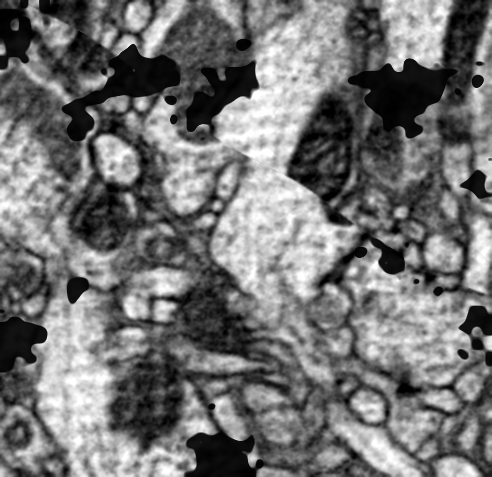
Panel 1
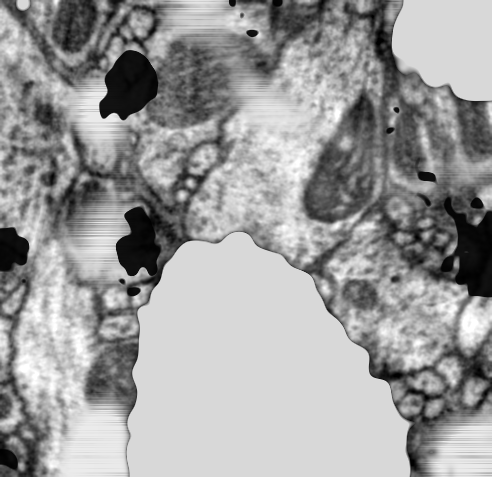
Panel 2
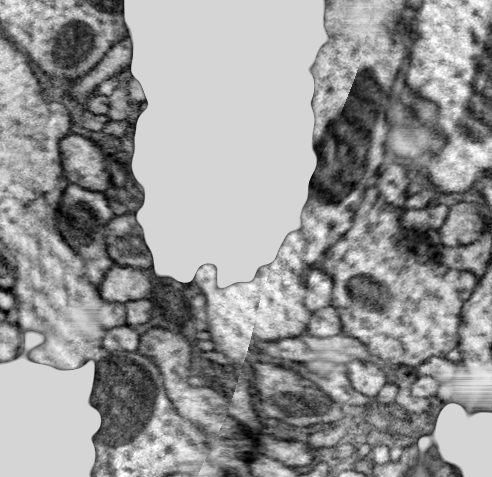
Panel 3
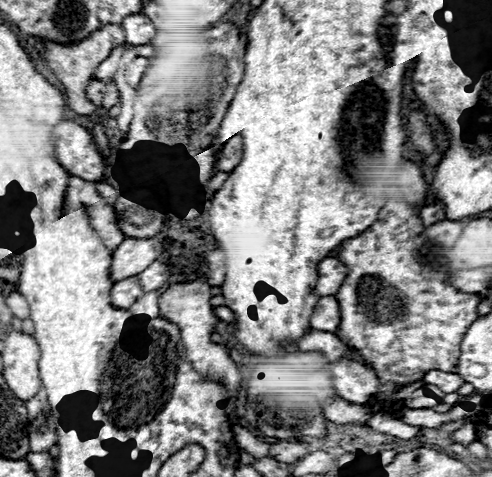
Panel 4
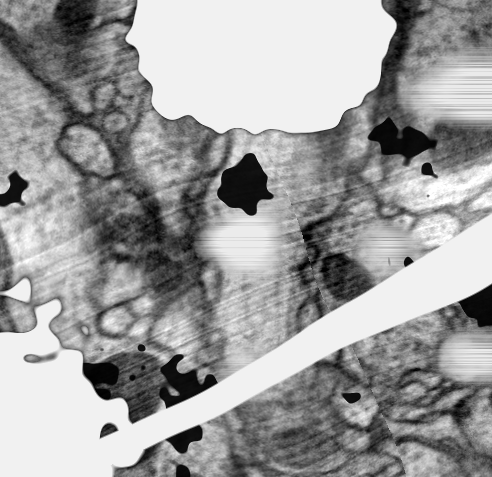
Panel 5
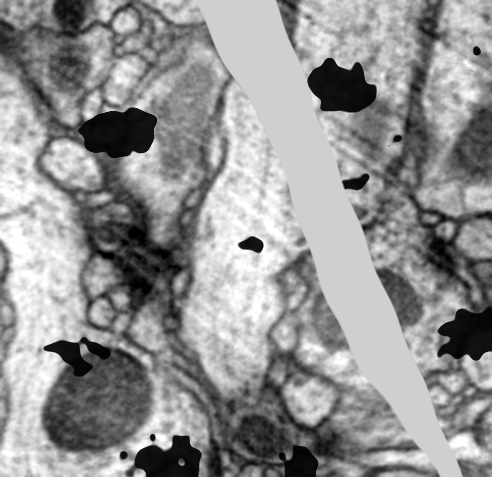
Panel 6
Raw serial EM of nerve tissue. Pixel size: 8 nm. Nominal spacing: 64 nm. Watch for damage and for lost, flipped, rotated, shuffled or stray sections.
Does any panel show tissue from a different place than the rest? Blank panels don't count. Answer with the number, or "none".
none

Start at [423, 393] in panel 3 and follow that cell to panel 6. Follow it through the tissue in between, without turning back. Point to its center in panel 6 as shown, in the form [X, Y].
[437, 395]

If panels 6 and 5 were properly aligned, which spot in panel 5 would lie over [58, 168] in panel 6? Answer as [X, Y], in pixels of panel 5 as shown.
[75, 152]

